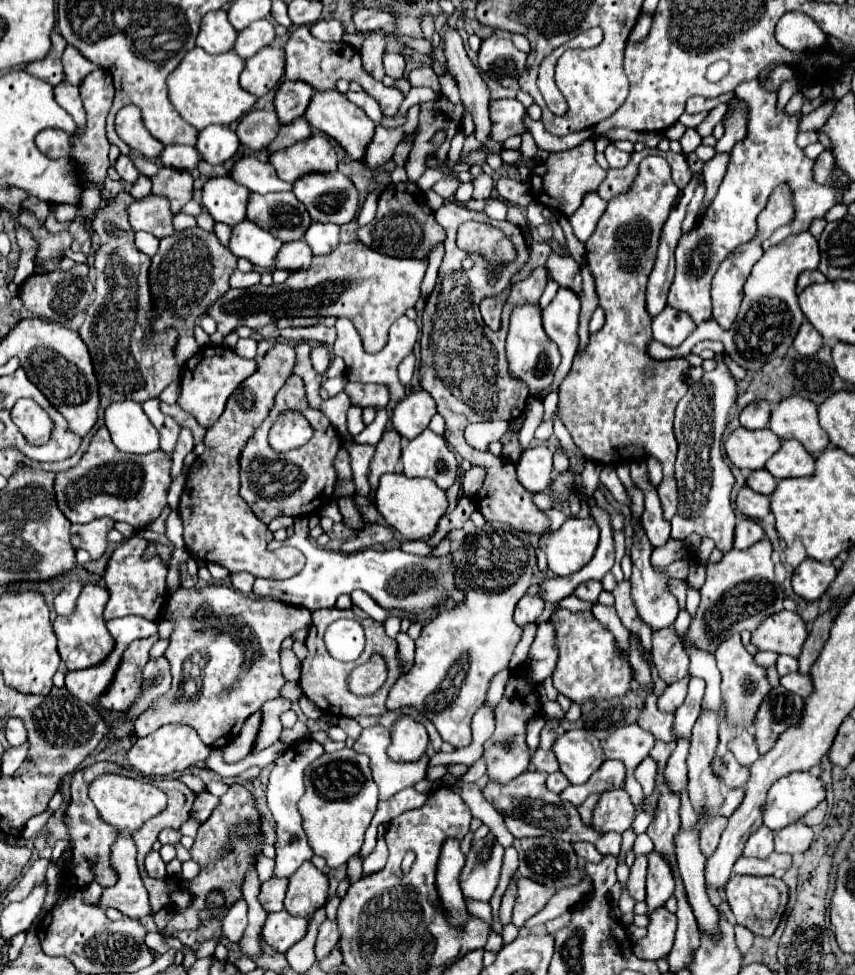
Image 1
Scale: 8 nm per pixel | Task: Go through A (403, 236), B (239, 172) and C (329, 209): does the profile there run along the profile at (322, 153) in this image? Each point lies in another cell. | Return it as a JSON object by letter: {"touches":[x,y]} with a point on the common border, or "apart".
{"A":"apart","B":{"touches":[276,173]},"C":{"touches":[313,172]}}

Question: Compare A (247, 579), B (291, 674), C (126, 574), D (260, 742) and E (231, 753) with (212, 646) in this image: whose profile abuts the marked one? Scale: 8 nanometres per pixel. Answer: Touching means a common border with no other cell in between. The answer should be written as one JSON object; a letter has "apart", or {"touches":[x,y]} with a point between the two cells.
{"A":{"touches":[238,590]},"B":{"touches":[281,667]},"C":{"touches":[165,604]},"D":{"touches":[268,702]},"E":{"touches":[240,728]}}

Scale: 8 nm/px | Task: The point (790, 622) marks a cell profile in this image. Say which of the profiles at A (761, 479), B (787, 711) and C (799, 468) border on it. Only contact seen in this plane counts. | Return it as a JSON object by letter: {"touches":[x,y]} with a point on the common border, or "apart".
{"A":"apart","B":"apart","C":"apart"}

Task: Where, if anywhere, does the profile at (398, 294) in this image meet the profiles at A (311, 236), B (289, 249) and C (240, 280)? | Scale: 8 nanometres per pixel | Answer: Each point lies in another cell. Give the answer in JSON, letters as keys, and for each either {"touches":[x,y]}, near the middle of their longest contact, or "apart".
{"A":{"touches":[328,252]},"B":{"touches":[304,269]},"C":{"touches":[244,287]}}

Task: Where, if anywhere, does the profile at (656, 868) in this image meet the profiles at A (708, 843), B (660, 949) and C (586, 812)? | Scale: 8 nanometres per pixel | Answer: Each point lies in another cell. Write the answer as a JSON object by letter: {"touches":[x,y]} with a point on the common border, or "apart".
{"A":"apart","B":{"touches":[655,909]},"C":"apart"}

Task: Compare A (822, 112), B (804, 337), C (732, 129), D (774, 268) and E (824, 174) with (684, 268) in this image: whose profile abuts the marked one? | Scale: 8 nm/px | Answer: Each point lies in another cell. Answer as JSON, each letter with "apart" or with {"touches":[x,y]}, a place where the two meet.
{"A":{"touches":[797,123]},"B":"apart","C":{"touches":[745,122]},"D":{"touches":[785,238]},"E":{"touches":[814,176]}}

